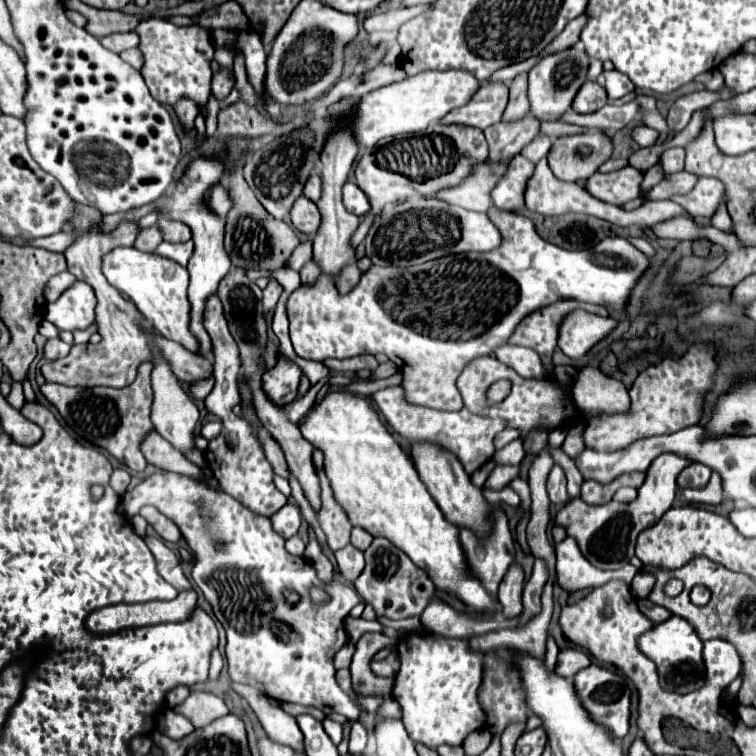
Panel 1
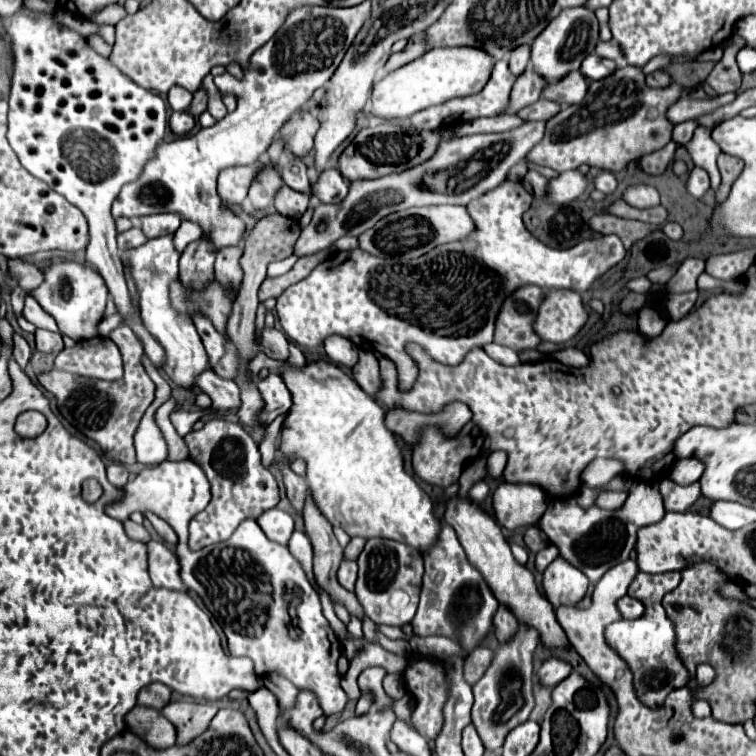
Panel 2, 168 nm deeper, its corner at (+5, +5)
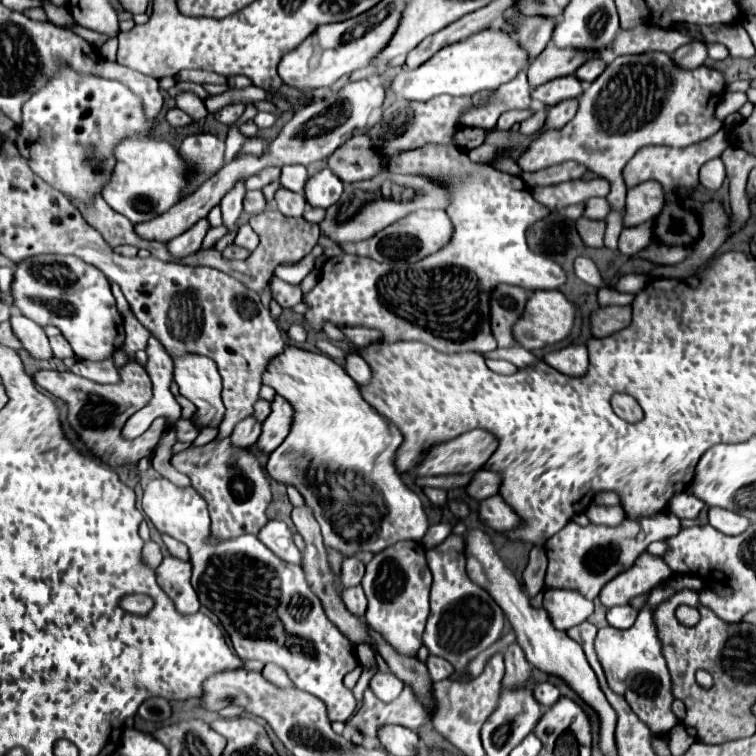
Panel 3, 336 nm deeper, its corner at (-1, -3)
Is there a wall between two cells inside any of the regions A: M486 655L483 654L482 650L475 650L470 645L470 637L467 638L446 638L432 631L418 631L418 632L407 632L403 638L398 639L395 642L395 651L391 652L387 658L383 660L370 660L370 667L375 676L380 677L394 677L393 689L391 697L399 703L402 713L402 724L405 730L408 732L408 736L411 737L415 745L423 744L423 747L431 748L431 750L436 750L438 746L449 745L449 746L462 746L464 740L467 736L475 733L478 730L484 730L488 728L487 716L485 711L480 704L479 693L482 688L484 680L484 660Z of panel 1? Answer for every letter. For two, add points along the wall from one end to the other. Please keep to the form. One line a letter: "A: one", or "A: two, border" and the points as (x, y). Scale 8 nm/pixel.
A: two, border (395, 650), (399, 665), (394, 676)

